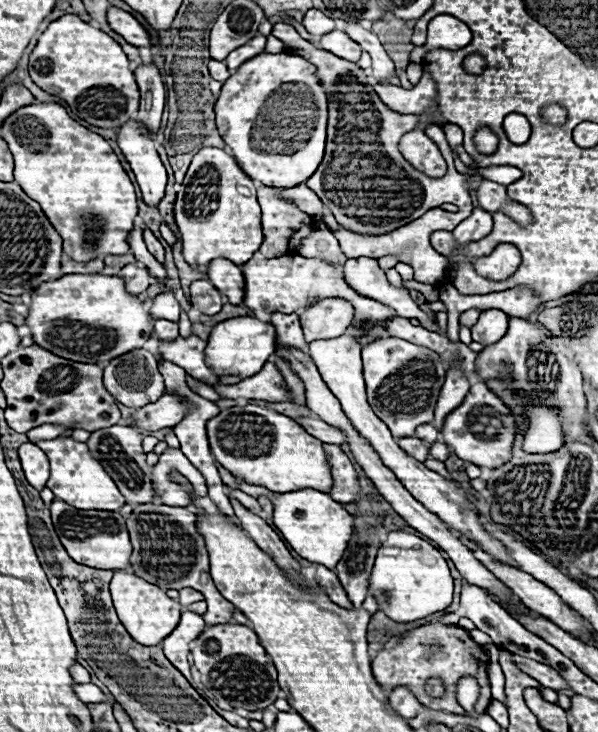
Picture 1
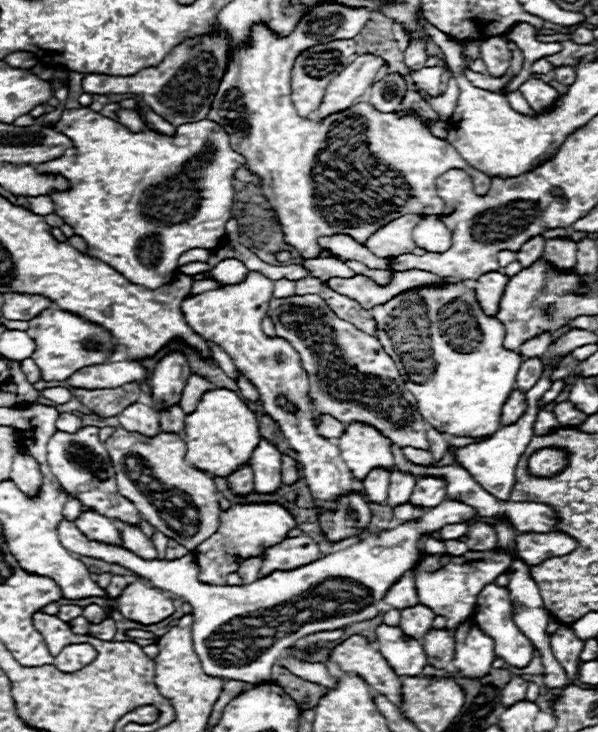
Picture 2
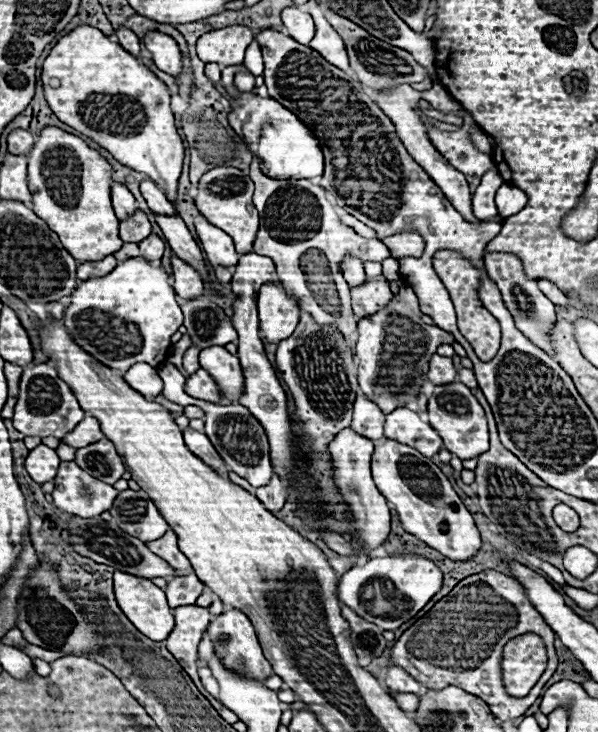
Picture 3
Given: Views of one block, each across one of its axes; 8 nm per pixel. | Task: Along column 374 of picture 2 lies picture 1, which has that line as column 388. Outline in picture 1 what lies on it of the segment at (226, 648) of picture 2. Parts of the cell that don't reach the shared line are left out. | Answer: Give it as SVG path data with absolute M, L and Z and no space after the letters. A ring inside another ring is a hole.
M394 530L380 546L370 576L370 594L384 604L384 612L396 622L412 622L434 612L444 612L452 604L452 576L446 560L426 540Z

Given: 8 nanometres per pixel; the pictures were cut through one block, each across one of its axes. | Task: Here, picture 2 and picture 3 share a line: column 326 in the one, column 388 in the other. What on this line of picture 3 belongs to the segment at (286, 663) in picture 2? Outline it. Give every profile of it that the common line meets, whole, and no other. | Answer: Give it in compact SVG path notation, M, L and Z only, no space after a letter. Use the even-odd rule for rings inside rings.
M390 666L390 668L388 668L386 686L388 686L392 692L396 692L396 694L400 694L400 692L420 694L420 690L422 690L422 686L420 686L416 680L412 680L412 676L408 676L408 674L406 674L402 668L398 668L398 666Z

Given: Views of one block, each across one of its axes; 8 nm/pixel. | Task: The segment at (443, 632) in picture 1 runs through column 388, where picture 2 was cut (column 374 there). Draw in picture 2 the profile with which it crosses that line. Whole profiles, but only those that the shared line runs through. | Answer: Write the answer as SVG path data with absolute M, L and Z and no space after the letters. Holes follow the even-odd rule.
M354 634L348 640L336 644L330 650L330 662L336 662L340 666L340 670L348 672L348 674L356 674L360 676L366 684L372 686L372 690L376 690L378 694L386 696L392 704L400 704L402 702L402 680L394 674L394 670L388 666L388 662L382 658L382 654L368 642L366 636Z

